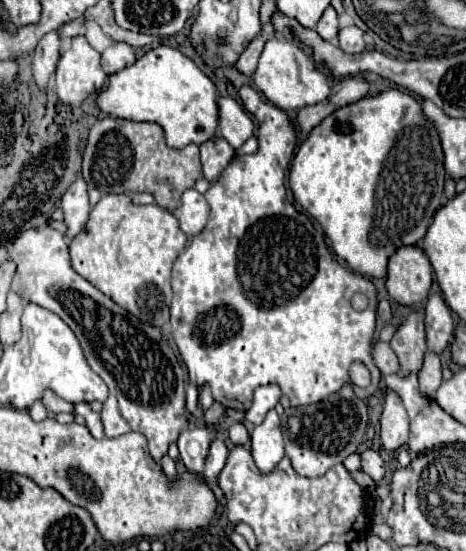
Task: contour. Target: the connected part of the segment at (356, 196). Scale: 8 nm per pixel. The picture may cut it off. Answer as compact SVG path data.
M398 87L384 89L382 93L378 93L374 97L364 97L358 103L346 105L346 107L334 111L332 115L328 115L318 127L314 127L310 137L306 137L306 141L302 143L302 147L298 149L298 153L296 153L296 157L294 157L292 165L290 165L290 175L288 175L288 183L290 183L290 189L292 189L295 201L298 201L320 223L320 227L324 229L326 237L332 241L334 253L340 259L344 259L354 273L360 273L360 275L364 275L368 279L386 279L388 259L402 245L418 245L424 239L424 235L426 235L426 231L428 231L428 227L430 227L430 223L434 219L434 213L442 205L440 201L442 201L444 181L446 181L446 171L444 171L444 155L442 155L442 145L440 145L440 139L438 139L438 131L428 119L424 119L418 99L414 99L410 93L406 93L406 91L398 89Z

